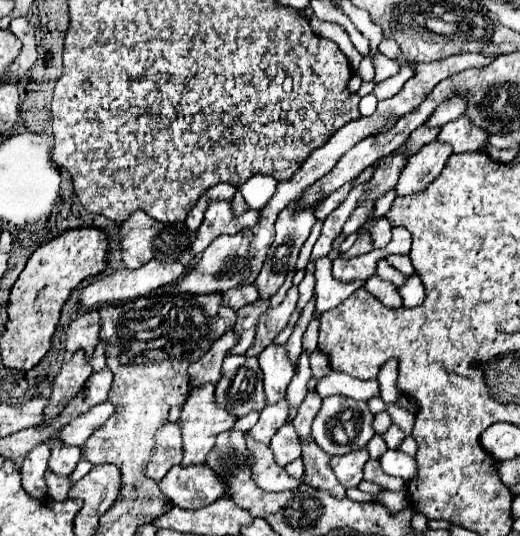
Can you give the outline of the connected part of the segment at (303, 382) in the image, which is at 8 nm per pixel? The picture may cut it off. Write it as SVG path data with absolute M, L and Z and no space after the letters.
M302 351L300 359L298 359L296 375L294 375L294 379L290 381L288 391L286 391L286 397L288 397L290 405L292 405L288 421L292 421L292 419L294 419L296 409L298 409L298 407L300 407L300 403L304 401L304 397L306 397L306 393L308 393L308 383L310 383L310 379L312 379L312 371L310 371L310 359L308 359L308 353L306 353L306 351Z

